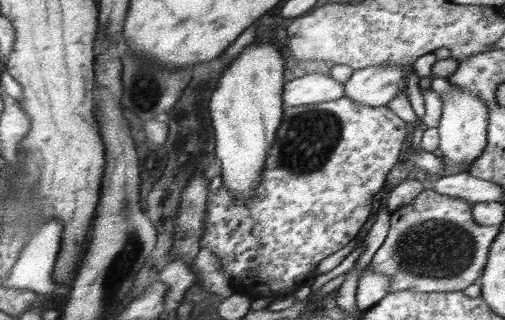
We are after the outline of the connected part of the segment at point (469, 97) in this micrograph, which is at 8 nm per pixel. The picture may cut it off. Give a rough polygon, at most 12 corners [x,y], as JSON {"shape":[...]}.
{"shape":[[432,75],[438,148],[461,171],[487,147],[489,109]]}

